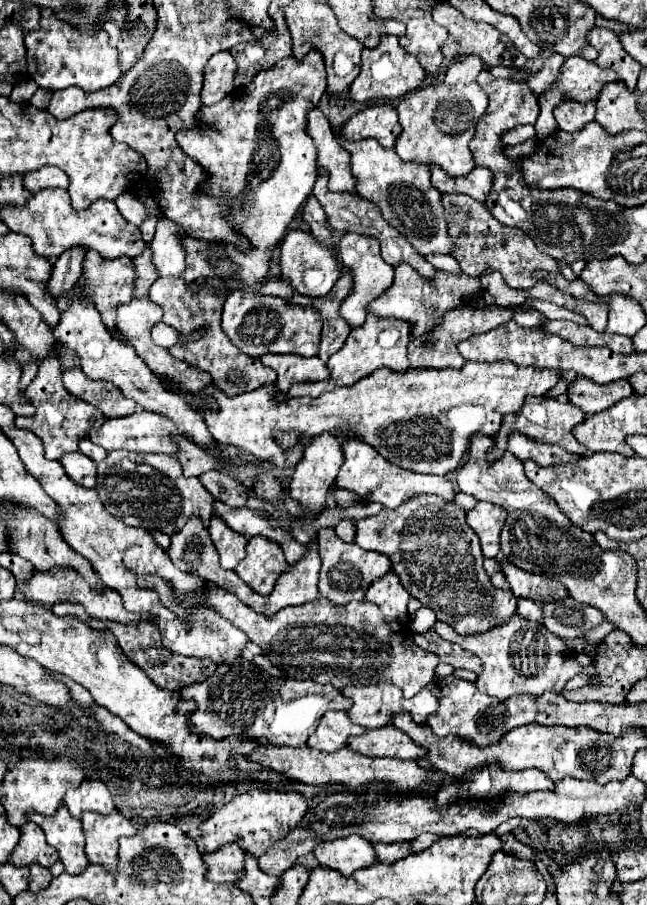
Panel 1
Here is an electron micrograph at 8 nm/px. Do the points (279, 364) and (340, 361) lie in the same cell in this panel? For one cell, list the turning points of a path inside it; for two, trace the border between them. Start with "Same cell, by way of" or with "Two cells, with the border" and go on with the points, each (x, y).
Two cells, with the border (279, 392), (288, 392), (290, 390), (290, 387), (296, 383), (325, 381), (329, 377), (329, 371), (326, 367), (325, 362)

